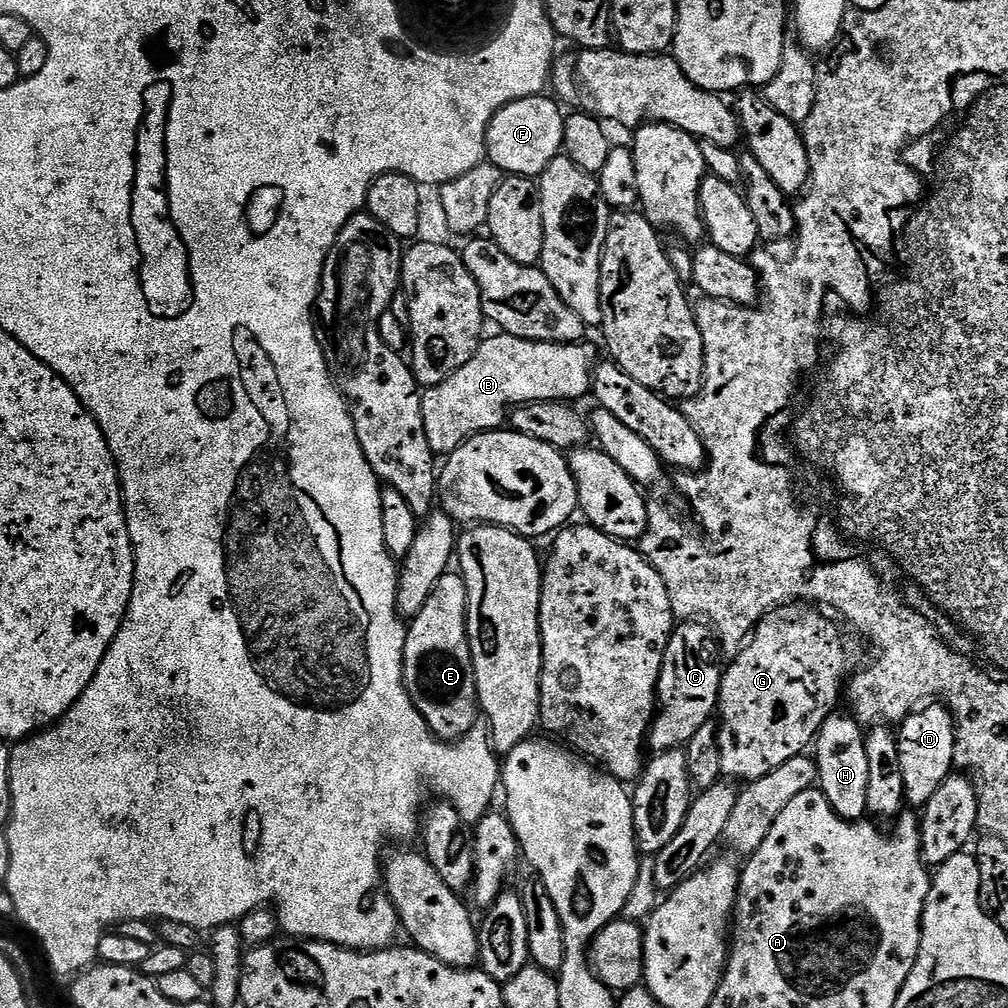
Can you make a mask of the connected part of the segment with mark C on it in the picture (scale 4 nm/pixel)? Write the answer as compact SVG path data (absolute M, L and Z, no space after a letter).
M684 622L673 631L672 637L668 639L660 671L660 681L656 687L658 711L652 721L647 738L647 743L653 753L659 754L668 752L672 748L684 748L690 742L690 738L694 738L695 732L713 719L720 702L720 678L722 675L720 656L722 657L722 648L718 643L718 637L707 623Z

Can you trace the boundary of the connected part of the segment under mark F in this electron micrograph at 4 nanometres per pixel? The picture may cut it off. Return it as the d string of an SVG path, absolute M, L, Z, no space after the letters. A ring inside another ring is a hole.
M548 94L522 98L502 106L488 127L486 156L490 163L509 176L541 176L554 157L561 155L564 147L566 112L559 106Z

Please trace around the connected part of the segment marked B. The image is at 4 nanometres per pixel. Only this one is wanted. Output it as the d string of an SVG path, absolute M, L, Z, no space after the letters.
M507 334L489 335L481 340L474 358L466 362L446 382L438 382L438 386L423 389L420 405L422 406L422 422L426 426L426 442L430 442L430 450L437 457L447 457L458 446L462 446L470 437L479 432L494 432L500 424L509 419L510 410L522 404L559 400L576 402L576 399L589 395L593 385L593 373L599 356L597 348L590 340L578 344L555 344L554 342L538 342Z

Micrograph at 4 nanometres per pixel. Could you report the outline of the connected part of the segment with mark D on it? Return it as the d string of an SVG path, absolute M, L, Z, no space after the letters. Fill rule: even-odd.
M942 704L927 705L901 721L897 731L899 761L903 772L905 801L912 807L928 804L956 764L956 726L949 709Z

